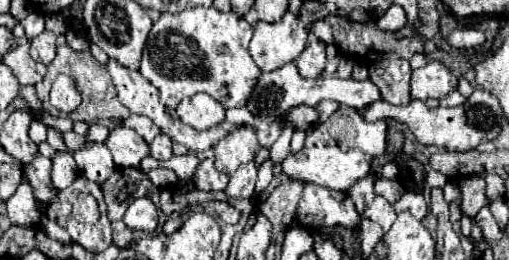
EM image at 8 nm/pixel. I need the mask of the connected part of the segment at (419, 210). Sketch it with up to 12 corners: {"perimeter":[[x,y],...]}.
{"perimeter":[[405,192],[393,202],[395,212],[411,210],[417,220],[427,214],[423,194]]}

